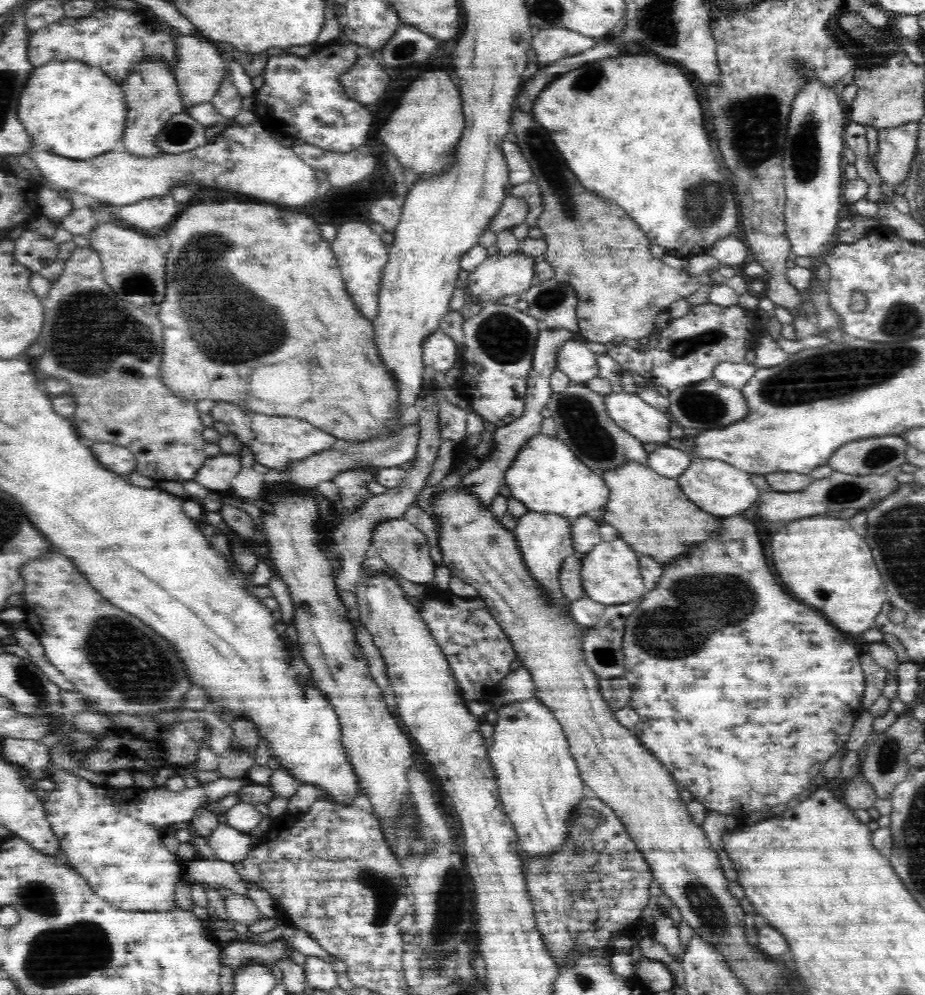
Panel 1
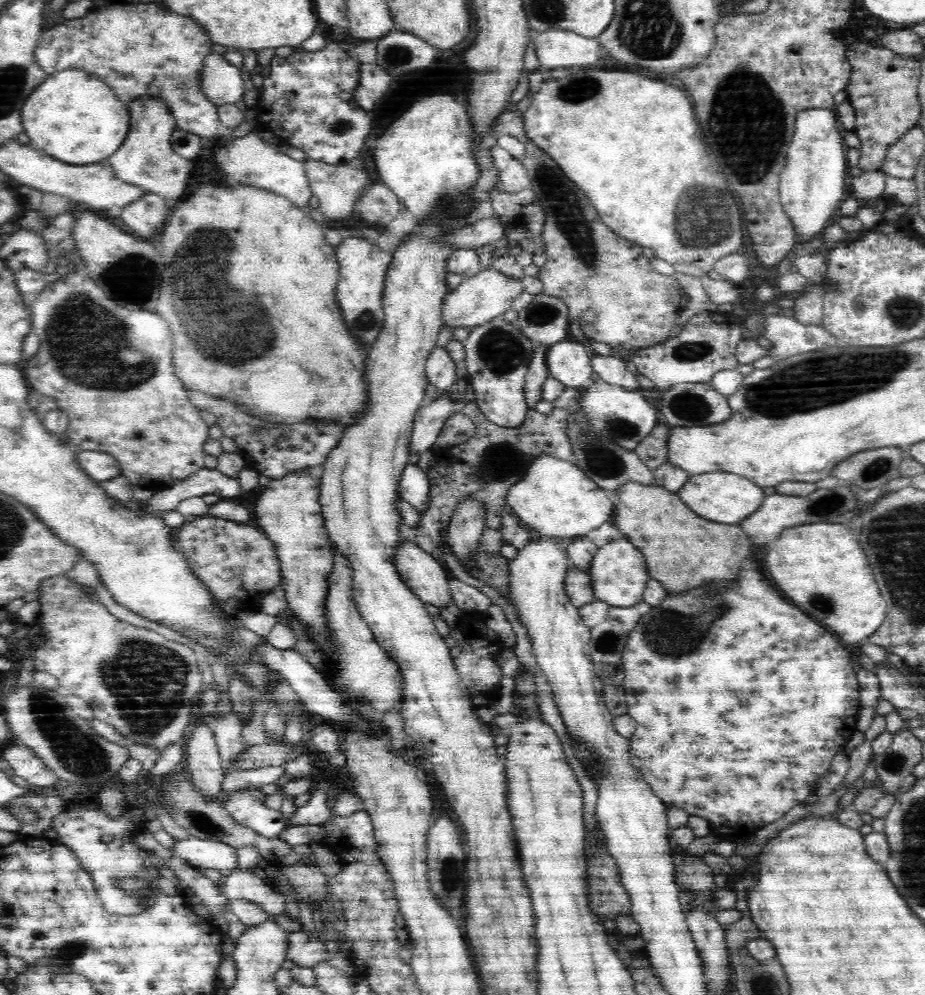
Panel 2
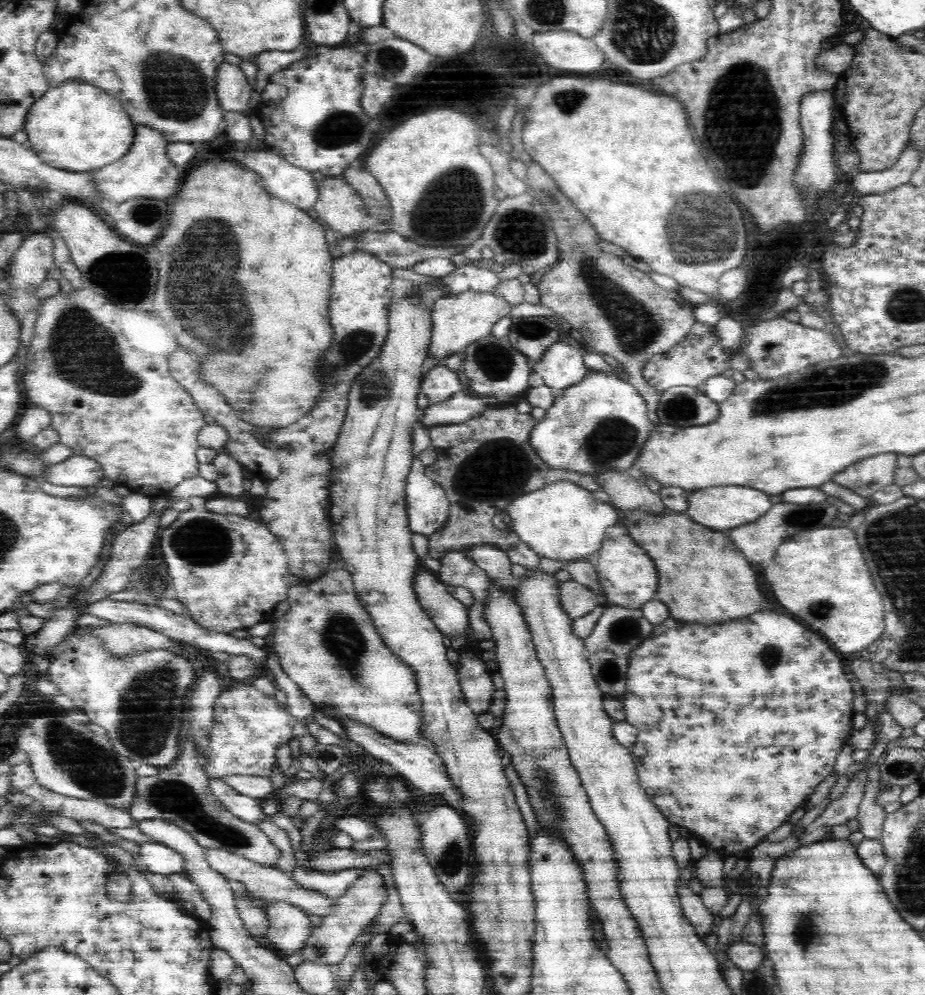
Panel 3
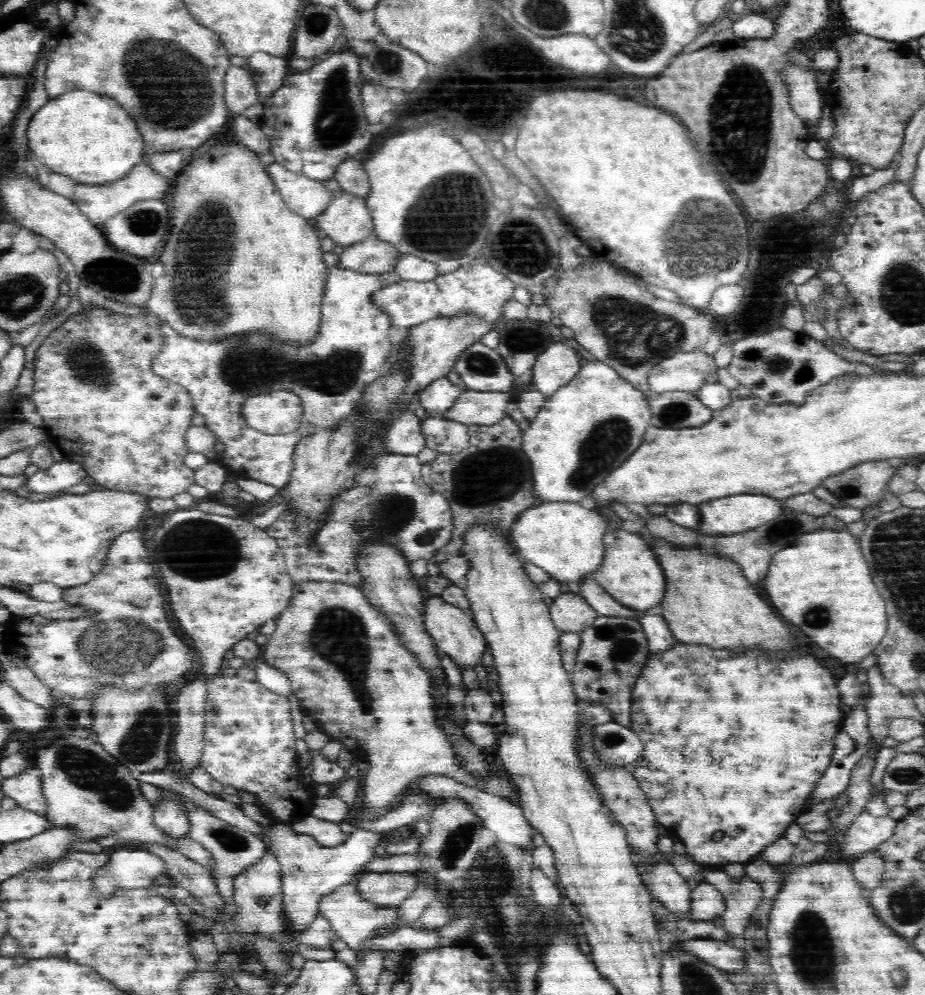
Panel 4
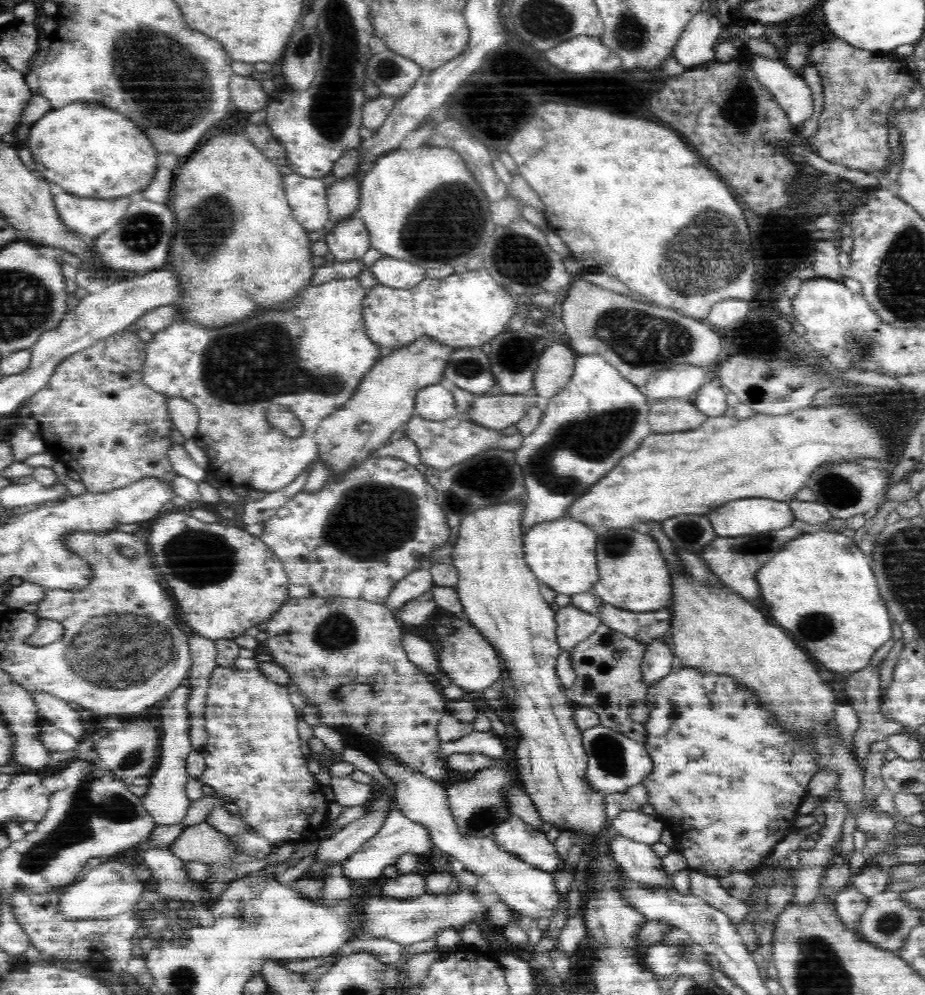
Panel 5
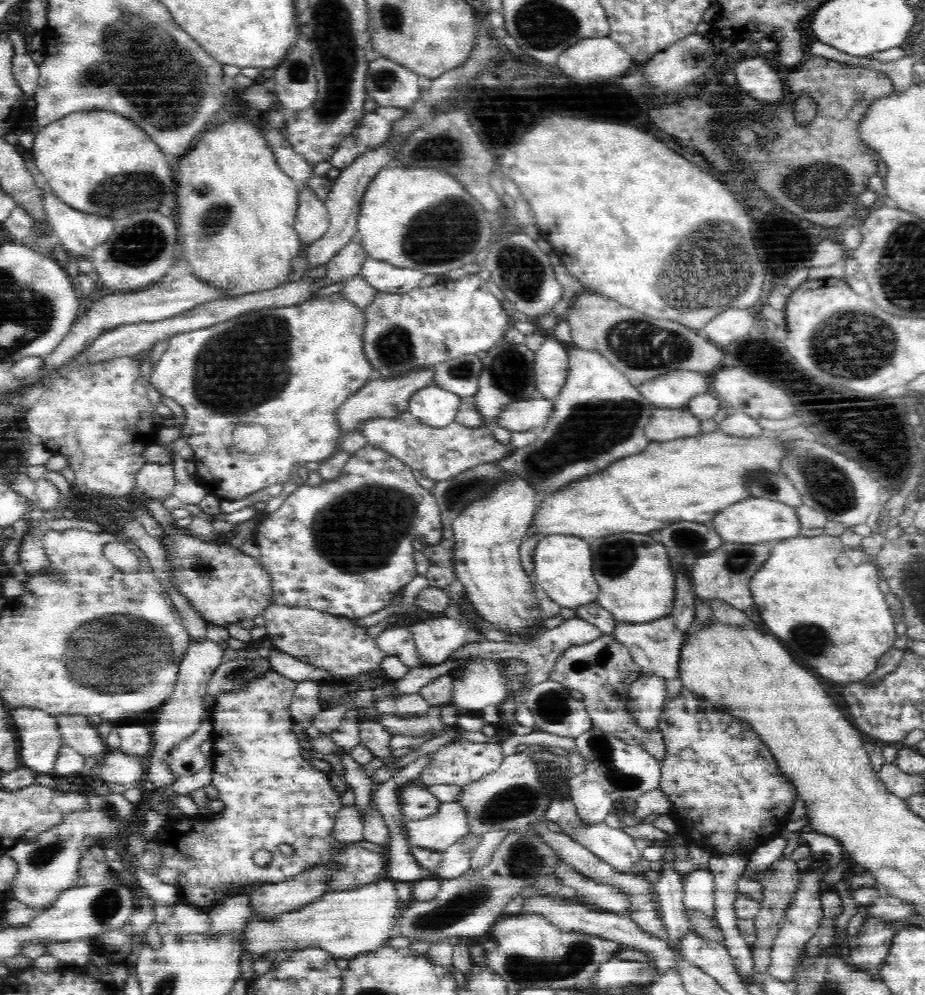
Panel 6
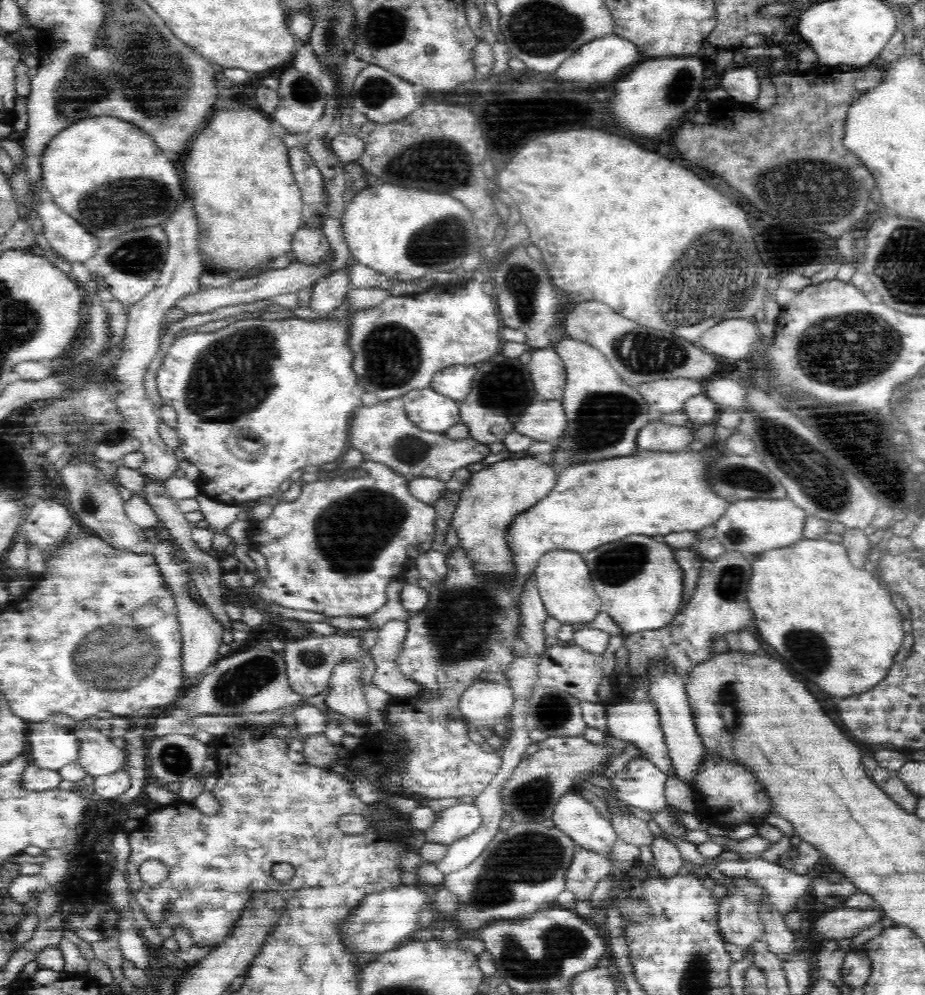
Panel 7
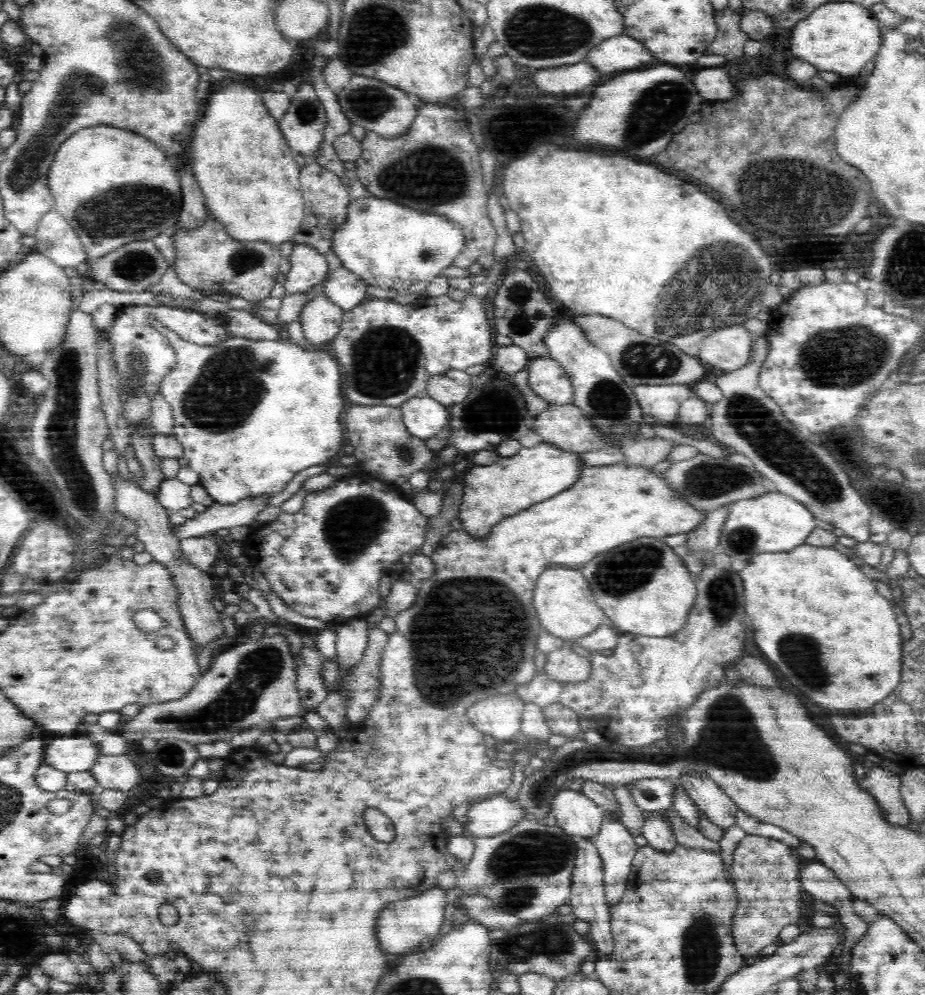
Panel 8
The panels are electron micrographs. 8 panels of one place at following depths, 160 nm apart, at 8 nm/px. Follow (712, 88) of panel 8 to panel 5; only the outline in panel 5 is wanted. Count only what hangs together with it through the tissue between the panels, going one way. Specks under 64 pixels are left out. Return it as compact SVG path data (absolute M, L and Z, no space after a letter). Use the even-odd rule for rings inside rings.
M756 55L752 58L752 72L755 73L756 81L759 81L760 85L764 85L764 89L768 89L768 93L772 94L776 103L786 110L792 124L800 126L812 116L814 108L812 92L810 92L809 86L804 84L802 76L798 74L800 70L792 72L792 68L786 66L782 60L768 60L768 58Z

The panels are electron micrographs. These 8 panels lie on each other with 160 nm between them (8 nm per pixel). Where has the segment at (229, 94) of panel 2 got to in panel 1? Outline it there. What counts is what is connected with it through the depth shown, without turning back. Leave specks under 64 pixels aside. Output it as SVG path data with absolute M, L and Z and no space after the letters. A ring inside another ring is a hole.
M175 31L174 43L176 43L177 54L175 78L185 108L196 106L196 104L211 103L229 70L224 55L214 47L212 42L201 36L181 35Z

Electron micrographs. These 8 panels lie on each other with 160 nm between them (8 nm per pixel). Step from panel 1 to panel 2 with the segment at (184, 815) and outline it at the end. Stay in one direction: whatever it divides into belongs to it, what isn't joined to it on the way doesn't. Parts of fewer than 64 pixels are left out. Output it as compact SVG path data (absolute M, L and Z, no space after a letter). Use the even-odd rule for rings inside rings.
M62 812L54 818L52 828L58 832L57 842L68 847L72 854L76 855L76 859L80 860L80 866L88 874L92 875L92 882L96 885L96 894L102 901L104 908L112 914L129 915L140 912L140 902L124 896L122 890L116 886L118 880L128 878L128 876L138 876L148 880L152 886L156 884L156 878L160 876L158 870L154 867L148 868L146 862L138 856L136 844L134 840L134 830L142 828L140 824L132 824L126 818L120 818L116 822L112 822L108 816L98 814L98 812ZM108 836L114 836L112 842L108 842Z

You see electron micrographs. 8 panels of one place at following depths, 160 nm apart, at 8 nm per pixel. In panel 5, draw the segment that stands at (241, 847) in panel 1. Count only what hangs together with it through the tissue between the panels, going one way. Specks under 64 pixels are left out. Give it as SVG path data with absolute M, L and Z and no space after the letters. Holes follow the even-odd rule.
M118 859L108 861L92 867L82 880L74 882L59 896L59 912L63 916L70 916L72 920L86 920L86 918L112 918L120 913L130 912L132 906L138 902L140 894L147 885L130 869L140 861L136 859Z

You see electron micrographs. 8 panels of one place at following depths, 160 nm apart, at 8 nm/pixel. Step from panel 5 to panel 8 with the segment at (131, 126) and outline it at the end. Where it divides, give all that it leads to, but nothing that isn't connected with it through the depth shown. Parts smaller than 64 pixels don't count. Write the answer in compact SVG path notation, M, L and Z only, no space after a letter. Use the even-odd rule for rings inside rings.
M108 125L84 128L60 144L47 174L48 186L55 199L54 210L78 233L89 264L132 240L151 240L176 228L183 197L180 172L176 172L168 157L144 136Z

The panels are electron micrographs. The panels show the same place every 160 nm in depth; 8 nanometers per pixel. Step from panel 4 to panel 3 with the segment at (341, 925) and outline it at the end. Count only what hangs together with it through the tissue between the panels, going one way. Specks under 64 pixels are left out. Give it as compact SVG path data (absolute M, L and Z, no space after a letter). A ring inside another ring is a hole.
M206 849L205 857L212 870L223 874L226 880L237 880L242 885L245 885L250 896L262 898L268 904L274 901L286 901L302 909L307 914L314 914L315 916L324 918L324 916L330 914L330 910L332 910L334 902L336 902L335 898L328 897L328 895L322 895L322 893L301 887L297 882L292 880L292 877L288 873L277 869L276 866L270 867L258 864L257 862L242 858L237 854L222 849Z

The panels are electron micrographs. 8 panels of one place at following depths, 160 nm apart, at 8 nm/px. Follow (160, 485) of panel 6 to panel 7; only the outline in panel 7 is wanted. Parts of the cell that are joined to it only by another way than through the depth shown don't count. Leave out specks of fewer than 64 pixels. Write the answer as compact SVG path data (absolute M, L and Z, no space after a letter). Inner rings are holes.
M184 200L181 205L180 210L169 218L164 229L169 245L160 278L142 300L128 306L128 324L123 334L122 353L111 364L113 376L115 380L119 380L119 412L123 412L127 420L131 420L127 424L128 434L140 440L139 451L145 456L144 464L139 468L140 474L145 479L156 479L156 482L164 482L174 476L175 470L179 468L179 461L174 451L158 435L161 418L154 413L152 400L146 395L144 380L148 366L160 348L161 322L166 311L174 307L178 298L196 294L200 290L200 274L204 272L204 259L197 246L197 222L192 200Z

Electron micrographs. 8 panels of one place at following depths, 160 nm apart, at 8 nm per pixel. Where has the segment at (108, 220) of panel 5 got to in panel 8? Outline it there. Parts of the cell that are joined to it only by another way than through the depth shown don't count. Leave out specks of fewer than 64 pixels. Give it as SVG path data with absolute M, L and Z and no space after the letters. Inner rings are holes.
M56 210L42 216L34 236L37 252L47 256L60 268L76 267L81 262L88 262L78 233Z

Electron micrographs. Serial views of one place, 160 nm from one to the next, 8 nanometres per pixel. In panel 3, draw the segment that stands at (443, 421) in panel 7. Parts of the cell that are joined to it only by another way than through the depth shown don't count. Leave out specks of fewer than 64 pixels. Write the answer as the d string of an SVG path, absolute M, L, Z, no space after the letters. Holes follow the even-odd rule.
M438 364L427 372L419 390L427 396L430 405L444 402L460 391L462 385L458 373L443 364Z

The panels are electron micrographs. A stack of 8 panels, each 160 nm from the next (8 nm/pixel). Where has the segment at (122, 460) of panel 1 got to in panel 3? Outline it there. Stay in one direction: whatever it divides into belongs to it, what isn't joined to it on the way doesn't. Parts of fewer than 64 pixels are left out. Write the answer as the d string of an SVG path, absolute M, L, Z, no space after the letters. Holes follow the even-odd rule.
M74 454L58 464L53 464L50 471L44 471L43 482L58 486L93 486L103 478L103 467L91 457Z

